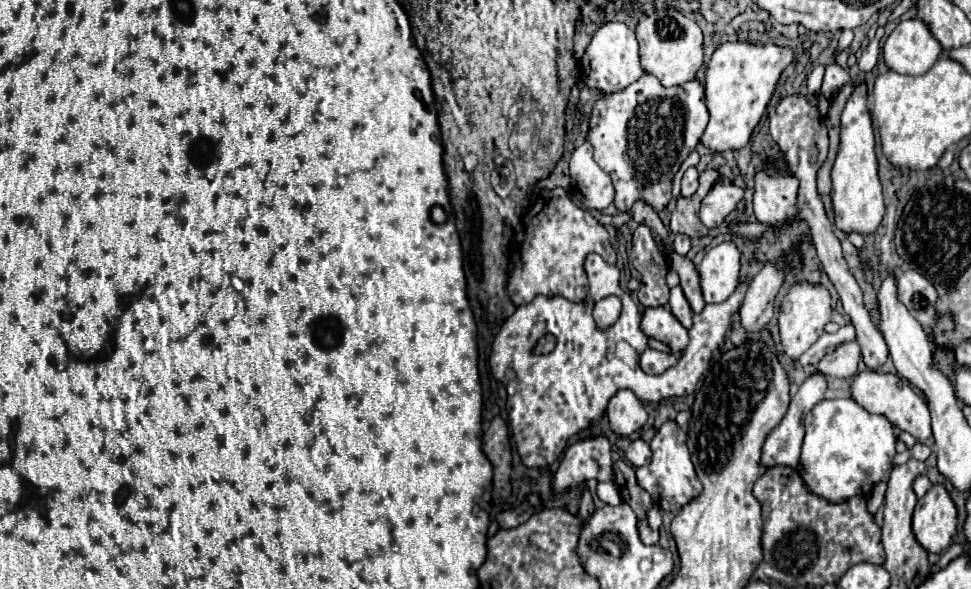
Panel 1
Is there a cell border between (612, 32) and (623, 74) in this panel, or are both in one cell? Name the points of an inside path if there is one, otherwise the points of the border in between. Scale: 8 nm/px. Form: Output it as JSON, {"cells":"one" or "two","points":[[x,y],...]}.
{"cells":"one","points":[[622,73]]}

